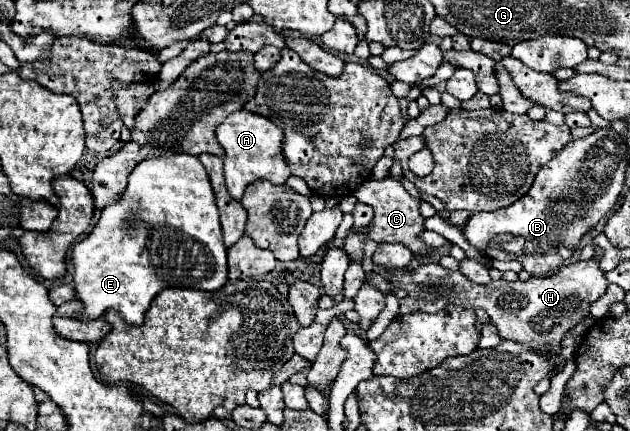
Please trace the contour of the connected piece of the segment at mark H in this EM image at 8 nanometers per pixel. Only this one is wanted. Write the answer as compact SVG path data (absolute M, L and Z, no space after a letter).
M595 259L569 263L551 277L531 277L525 283L519 279L513 283L499 279L487 285L475 285L471 283L471 279L463 277L463 273L445 269L437 263L419 265L413 273L409 269L391 269L385 273L385 277L391 281L391 285L395 285L395 289L407 291L407 297L403 297L399 305L403 315L423 309L441 311L449 303L465 309L485 309L503 339L519 341L529 349L551 345L555 349L555 367L559 365L559 341L569 329L585 319L585 315L589 313L589 305L599 299L609 285L605 273Z

